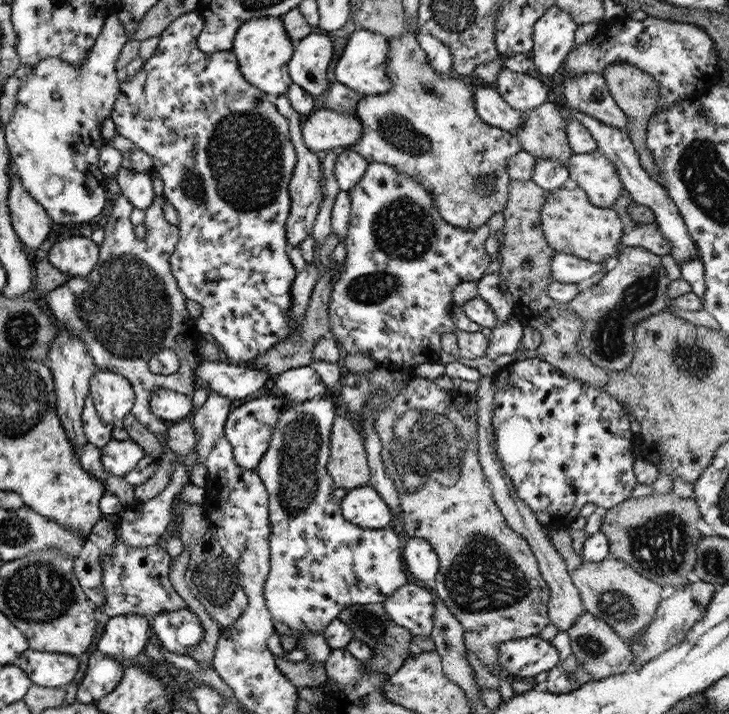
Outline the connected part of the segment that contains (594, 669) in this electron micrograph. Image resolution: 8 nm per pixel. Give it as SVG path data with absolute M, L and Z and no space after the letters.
M582 612L566 632L568 632L568 638L571 638L571 654L574 654L582 670L590 674L591 680L622 674L631 669L633 654L628 642L621 639L604 620L594 614Z

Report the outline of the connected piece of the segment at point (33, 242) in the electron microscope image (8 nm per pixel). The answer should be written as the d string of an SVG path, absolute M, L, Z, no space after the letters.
M12 160L8 166L8 177L10 177L8 207L12 227L23 244L36 252L52 232L53 220L46 214L44 207L28 194L28 190L24 190L24 184Z

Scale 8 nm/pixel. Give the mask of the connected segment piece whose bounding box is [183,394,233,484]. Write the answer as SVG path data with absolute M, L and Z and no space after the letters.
M210 394L208 400L204 402L199 410L193 414L192 427L196 431L197 460L192 461L183 458L188 473L188 484L192 484L191 476L195 464L204 464L208 454L212 451L214 441L224 437L224 425L228 415L230 414L230 405L233 400L227 396L219 396L219 394Z

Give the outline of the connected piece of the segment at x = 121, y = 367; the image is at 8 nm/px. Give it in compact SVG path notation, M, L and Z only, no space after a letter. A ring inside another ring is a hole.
M122 194L117 200L113 200L112 212L102 224L104 241L99 246L99 257L96 266L88 277L71 277L66 284L55 288L46 294L46 300L50 302L50 309L54 317L63 326L85 341L85 347L89 349L94 365L97 369L113 370L122 374L132 384L136 394L136 403L131 410L132 415L152 432L162 445L162 454L169 454L170 450L165 433L167 426L150 409L148 395L152 390L162 388L164 390L176 390L192 398L194 390L194 368L197 368L199 342L203 336L197 330L196 322L191 319L186 309L187 298L181 290L172 274L170 255L179 239L178 227L164 219L164 198L154 196L154 202L145 210L146 236L137 238L134 233L134 225L130 223L130 213L133 204ZM164 349L172 349L180 358L180 369L173 374L162 375L150 372L149 361L158 352Z

